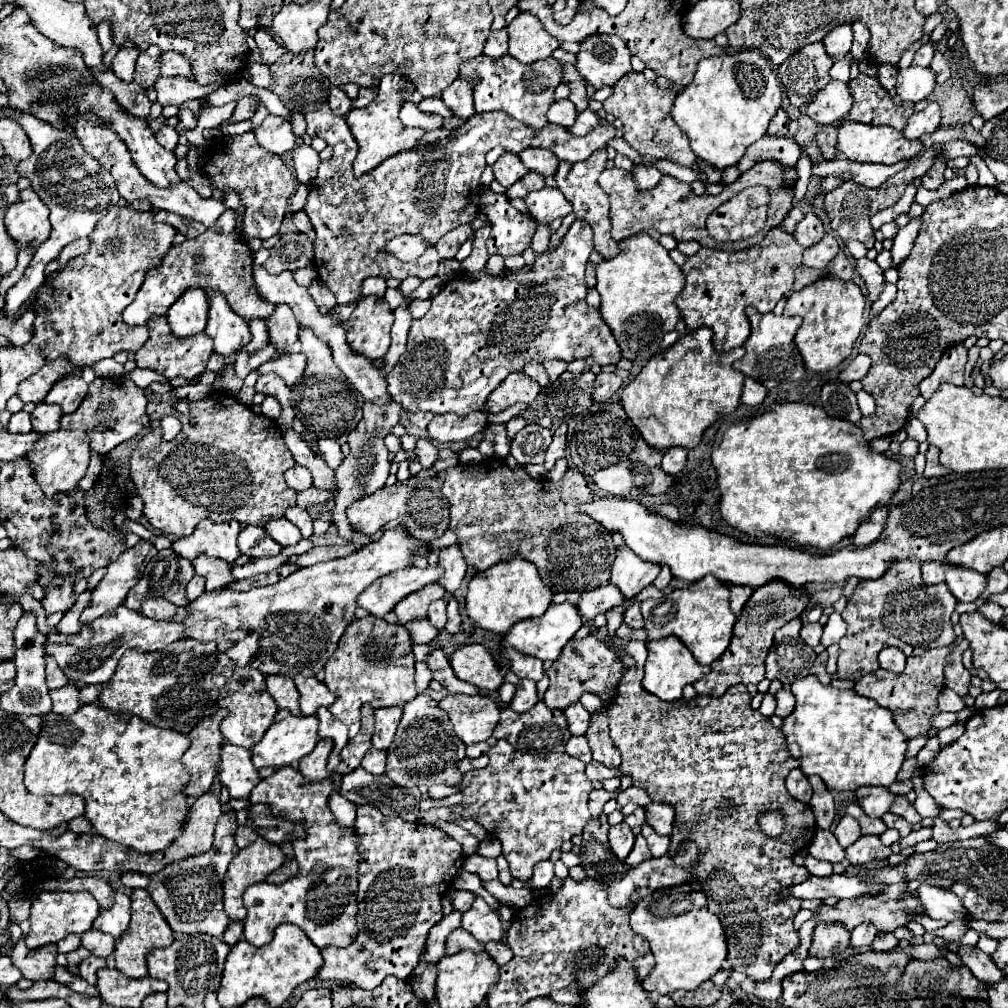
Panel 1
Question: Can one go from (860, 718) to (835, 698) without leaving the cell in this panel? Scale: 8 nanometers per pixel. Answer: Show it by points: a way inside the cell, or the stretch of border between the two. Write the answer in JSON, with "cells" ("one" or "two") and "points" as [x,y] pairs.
{"cells":"one","points":[[833,709]]}

